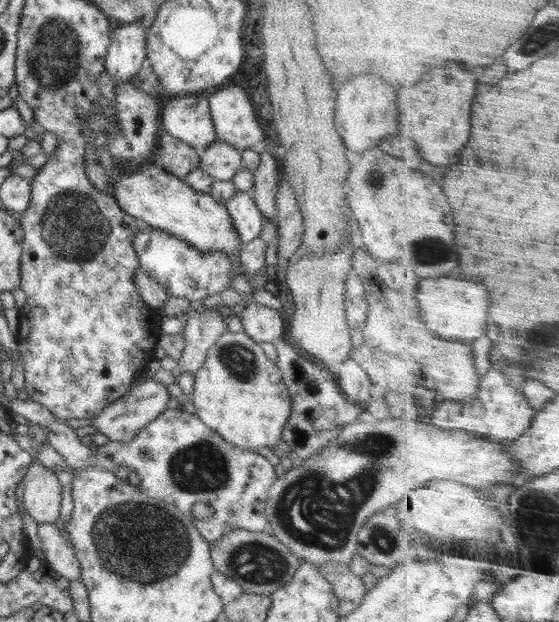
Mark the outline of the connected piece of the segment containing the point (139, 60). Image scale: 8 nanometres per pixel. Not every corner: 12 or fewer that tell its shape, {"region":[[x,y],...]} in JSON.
{"region":[[140,19],[111,33],[105,69],[116,83],[146,63]]}

